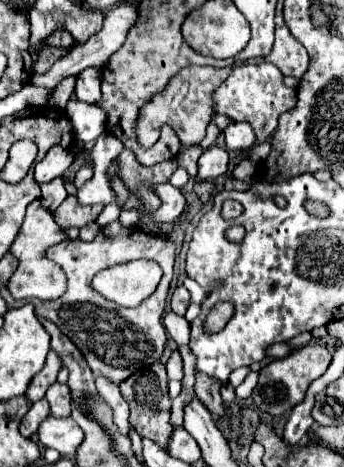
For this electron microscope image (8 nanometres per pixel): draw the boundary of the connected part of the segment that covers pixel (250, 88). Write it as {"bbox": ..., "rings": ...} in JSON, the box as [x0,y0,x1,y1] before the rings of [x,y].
{"bbox":[214,64,296,142],"rings":[[[244,64],[232,68],[226,82],[214,94],[214,108],[218,114],[228,114],[236,122],[250,122],[258,142],[266,142],[278,126],[278,116],[292,110],[296,104],[296,90],[282,84],[282,72],[274,64]]]}

